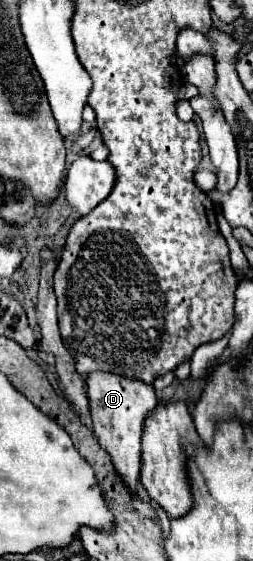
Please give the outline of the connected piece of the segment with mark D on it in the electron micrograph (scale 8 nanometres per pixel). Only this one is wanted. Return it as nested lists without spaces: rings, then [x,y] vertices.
[[[90,375],[88,381],[88,399],[90,399],[90,415],[94,423],[94,433],[100,441],[100,447],[110,453],[116,473],[128,487],[132,495],[136,495],[136,487],[140,483],[140,467],[142,467],[142,433],[144,421],[150,411],[158,405],[152,385],[136,383],[136,379],[120,379],[120,375]]]

